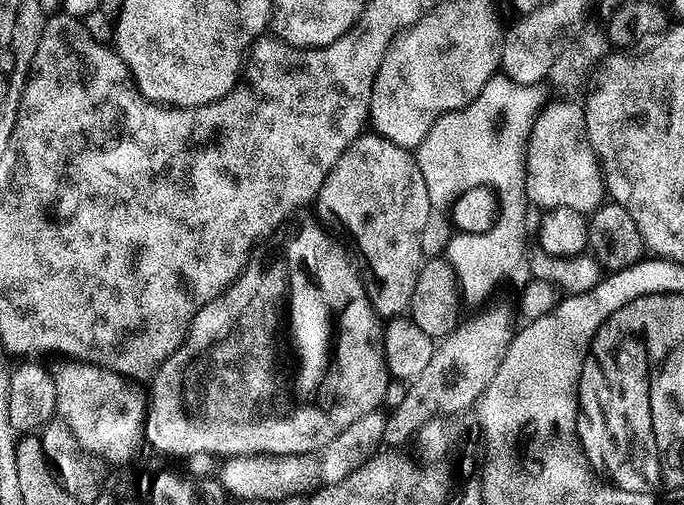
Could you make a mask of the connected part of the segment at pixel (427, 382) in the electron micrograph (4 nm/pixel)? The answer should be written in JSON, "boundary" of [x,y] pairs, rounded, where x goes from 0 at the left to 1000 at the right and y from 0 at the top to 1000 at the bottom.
{"boundary":[[[702,618],[692,634],[680,632],[655,665],[648,667],[637,681],[635,701],[629,719],[611,741],[608,752],[595,762],[595,776],[588,800],[572,814],[564,830],[564,851],[561,853],[561,879],[585,891],[591,877],[594,881],[607,865],[610,853],[620,838],[629,836],[637,824],[671,826],[675,816],[681,818],[692,810],[696,792],[716,764],[716,749],[728,741],[728,725],[734,725],[734,709],[740,701],[744,677],[751,663],[750,651],[743,651],[743,634],[731,618]]]}

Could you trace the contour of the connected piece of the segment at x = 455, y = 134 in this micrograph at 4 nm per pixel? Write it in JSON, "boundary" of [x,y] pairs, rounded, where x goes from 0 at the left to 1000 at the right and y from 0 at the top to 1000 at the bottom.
{"boundary":[[[725,147],[716,162],[711,162],[711,170],[705,170],[705,178],[699,186],[699,194],[693,194],[693,202],[687,202],[680,214],[671,214],[668,222],[654,222],[646,226],[635,242],[635,250],[629,253],[623,265],[623,273],[615,281],[613,293],[607,295],[605,307],[611,321],[611,337],[617,337],[617,352],[623,352],[623,376],[629,384],[629,400],[633,414],[643,416],[643,412],[654,414],[675,382],[689,372],[716,372],[725,384],[725,438],[722,448],[716,448],[716,455],[711,455],[705,463],[667,463],[662,465],[661,485],[655,491],[652,513],[664,543],[667,545],[667,560],[673,568],[673,586],[677,600],[702,602],[706,594],[713,594],[719,586],[719,576],[753,535],[754,529],[765,525],[769,515],[769,473],[766,465],[772,459],[772,418],[775,406],[772,402],[772,386],[769,384],[769,349],[766,345],[766,291],[772,287],[772,265],[781,246],[781,234],[789,224],[789,216],[795,212],[798,200],[803,196],[804,182],[794,164],[778,168],[757,168],[751,160],[741,154],[735,147]]]}

